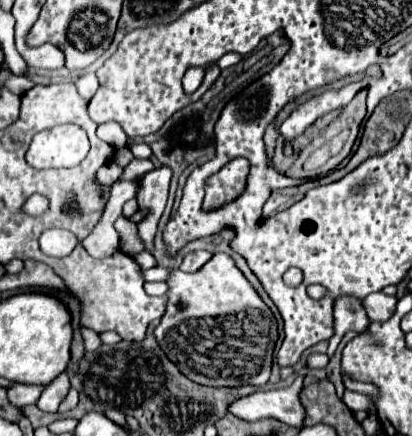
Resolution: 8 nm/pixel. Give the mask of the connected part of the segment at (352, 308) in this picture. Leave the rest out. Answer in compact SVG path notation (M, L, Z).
M341 297L341 299L337 299L337 307L335 307L335 337L329 341L327 355L335 353L341 337L347 331L367 333L367 327L369 327L369 317L363 311L361 301L357 301L355 297Z

